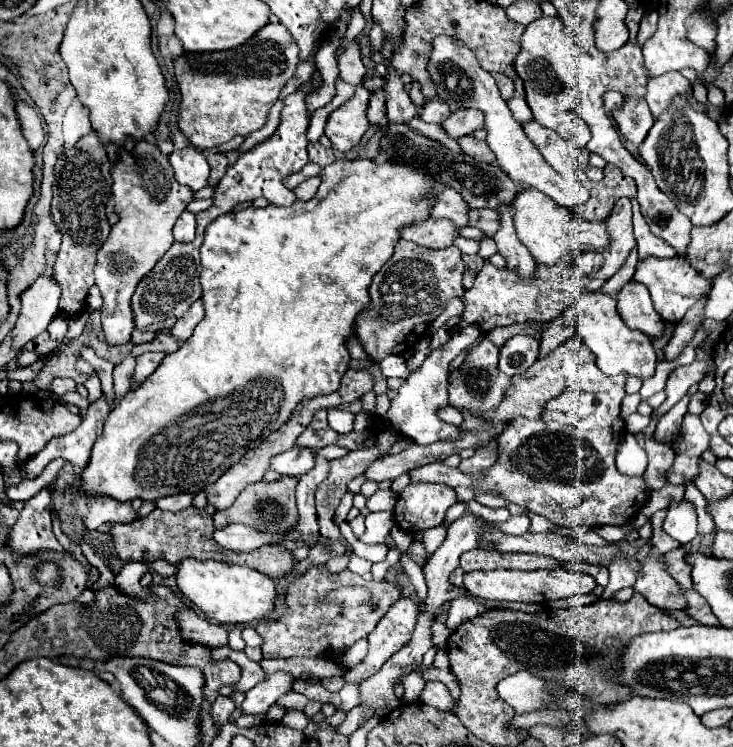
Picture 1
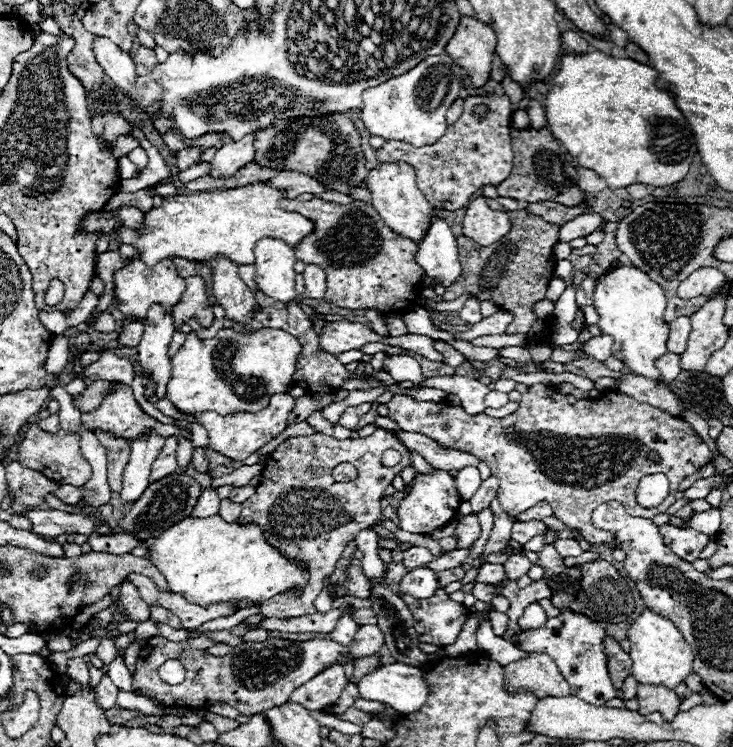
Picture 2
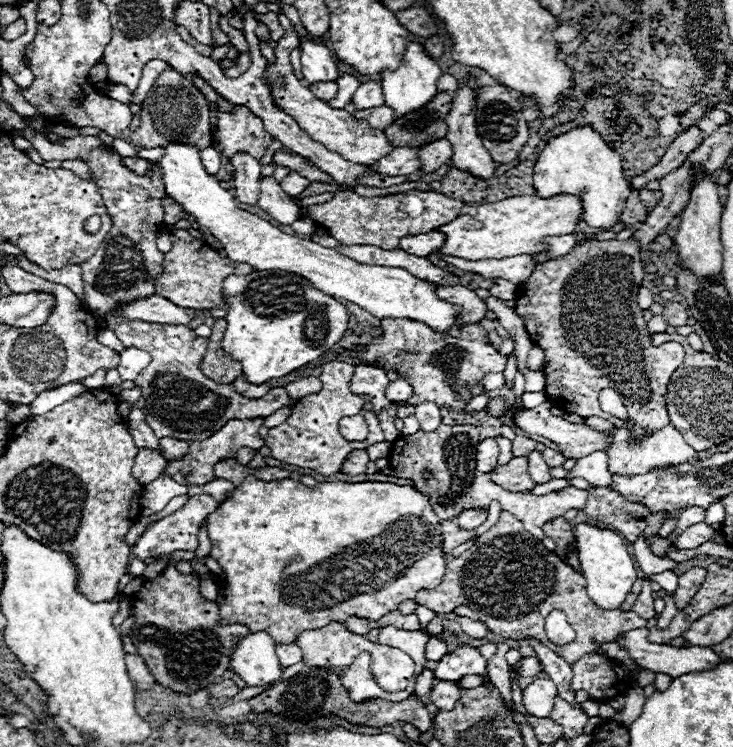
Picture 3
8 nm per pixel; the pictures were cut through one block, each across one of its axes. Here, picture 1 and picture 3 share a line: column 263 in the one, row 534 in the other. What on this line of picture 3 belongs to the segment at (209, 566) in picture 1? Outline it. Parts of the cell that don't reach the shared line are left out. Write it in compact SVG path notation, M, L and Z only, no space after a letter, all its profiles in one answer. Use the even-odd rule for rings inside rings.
M584 522L574 526L574 534L576 534L576 548L578 548L578 558L580 558L580 574L586 578L588 596L592 598L596 606L604 610L620 608L634 580L638 578L626 540L614 530L590 526Z

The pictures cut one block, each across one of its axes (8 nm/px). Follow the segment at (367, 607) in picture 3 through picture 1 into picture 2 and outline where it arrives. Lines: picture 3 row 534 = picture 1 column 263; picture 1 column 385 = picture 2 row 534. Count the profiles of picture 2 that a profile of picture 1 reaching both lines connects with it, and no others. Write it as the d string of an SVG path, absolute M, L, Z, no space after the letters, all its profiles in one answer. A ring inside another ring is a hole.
M218 514L208 518L184 518L182 522L174 524L160 538L152 540L148 558L164 574L168 588L172 592L178 592L188 602L206 608L220 602L232 602L238 604L240 608L246 608L248 604L264 604L276 594L302 592L308 582L306 564L302 560L290 562L284 554L280 554L274 546L270 546L264 538L264 530L258 524L240 524L240 522L228 524Z

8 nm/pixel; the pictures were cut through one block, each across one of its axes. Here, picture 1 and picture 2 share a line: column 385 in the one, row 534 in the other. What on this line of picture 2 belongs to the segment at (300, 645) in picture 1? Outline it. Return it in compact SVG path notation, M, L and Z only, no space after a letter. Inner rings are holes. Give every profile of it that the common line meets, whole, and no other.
M518 384L518 392L522 394L518 410L506 418L490 418L486 414L470 416L464 412L464 408L448 406L446 402L416 402L414 398L402 396L402 394L396 394L388 406L390 406L390 418L402 430L426 434L432 440L440 442L442 446L458 448L458 450L474 454L478 460L484 460L490 466L492 474L500 478L500 490L496 498L500 500L502 508L508 508L508 510L514 510L514 514L520 514L528 510L530 506L534 506L536 502L544 500L550 504L553 515L560 522L582 532L582 536L588 542L604 544L608 548L616 548L614 534L596 530L590 520L590 514L598 504L604 504L608 500L618 500L628 510L628 514L654 518L666 512L666 508L676 502L676 492L680 492L678 490L680 482L712 460L712 452L708 444L698 436L698 432L686 420L670 416L668 412L654 408L650 404L636 402L628 394L606 392L603 393L602 398L578 400L576 404L568 404L564 394L552 392L552 388L544 384L534 384L534 386ZM650 452L656 452L660 460L658 462L648 460L646 454ZM656 472L668 474L670 494L666 502L662 502L658 508L648 510L638 506L634 492L642 476L656 474Z

